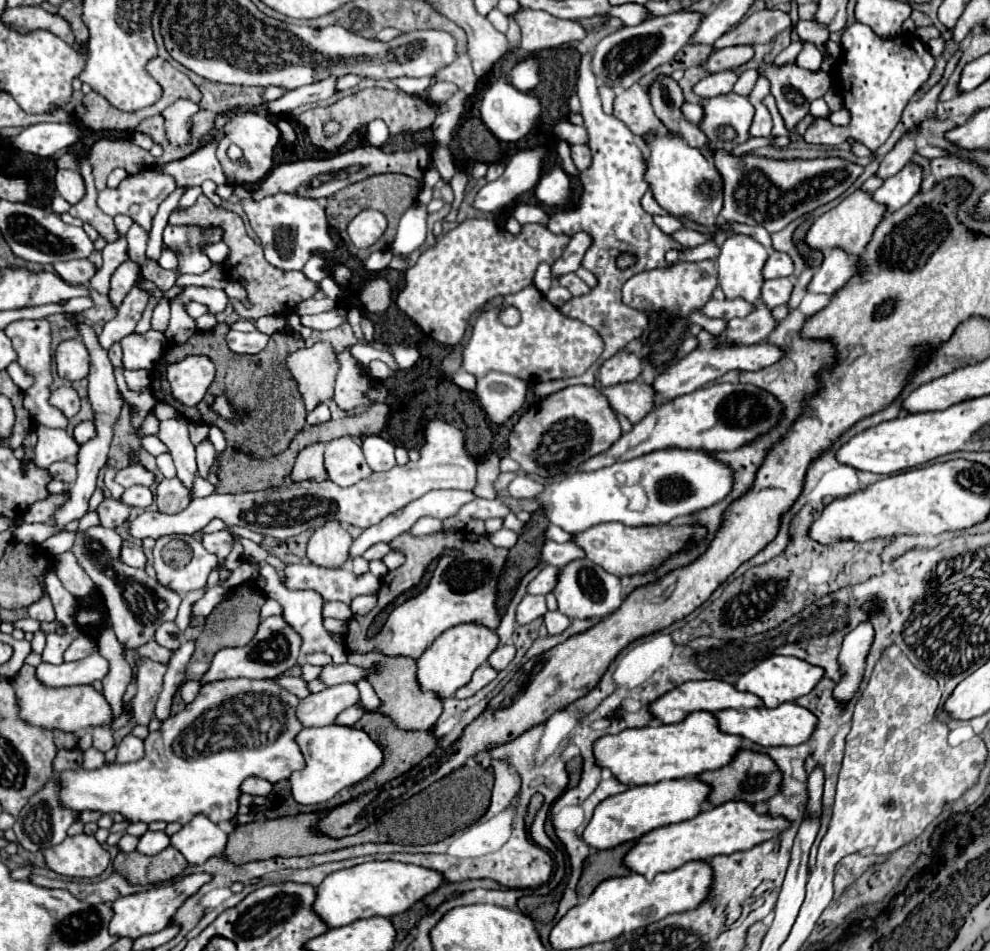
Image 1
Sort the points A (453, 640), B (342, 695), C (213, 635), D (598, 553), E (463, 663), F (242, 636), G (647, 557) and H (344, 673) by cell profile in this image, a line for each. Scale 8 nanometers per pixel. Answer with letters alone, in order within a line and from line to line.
A E
B
C F
D G
H

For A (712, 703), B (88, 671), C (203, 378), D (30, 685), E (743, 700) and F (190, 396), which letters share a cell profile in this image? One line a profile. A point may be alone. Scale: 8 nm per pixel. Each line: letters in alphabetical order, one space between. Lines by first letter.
A E
B
C F
D

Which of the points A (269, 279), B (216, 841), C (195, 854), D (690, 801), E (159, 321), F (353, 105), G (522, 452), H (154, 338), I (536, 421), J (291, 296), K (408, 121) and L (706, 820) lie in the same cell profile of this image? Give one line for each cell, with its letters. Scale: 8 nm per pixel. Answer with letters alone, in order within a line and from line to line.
A J
B C
D
E
F K
G I
H
L

